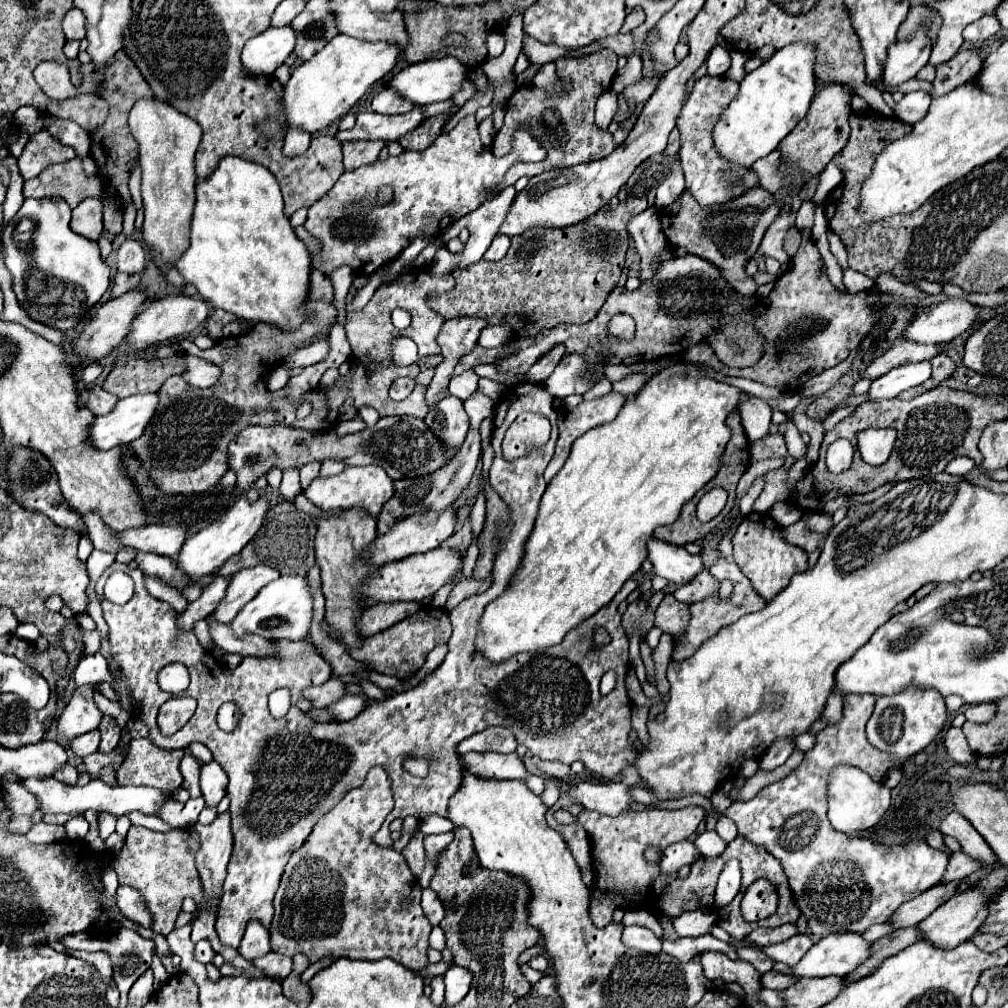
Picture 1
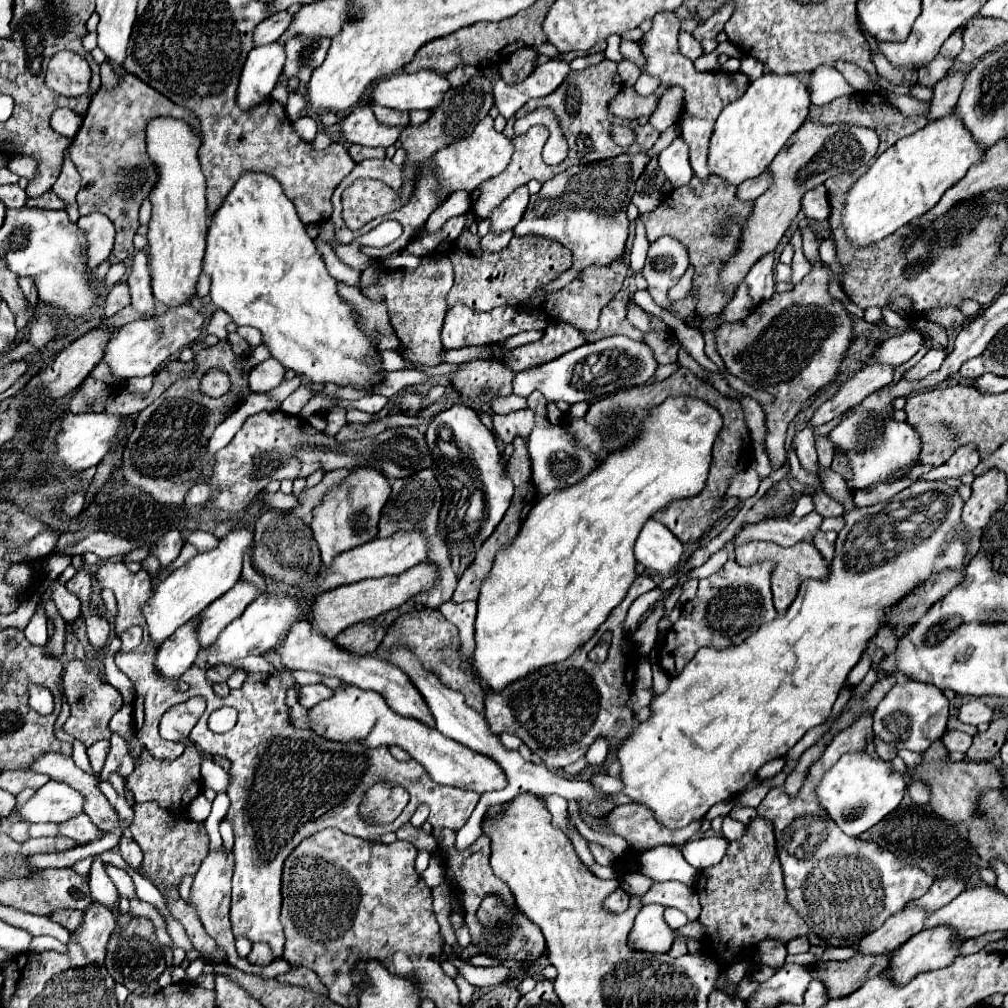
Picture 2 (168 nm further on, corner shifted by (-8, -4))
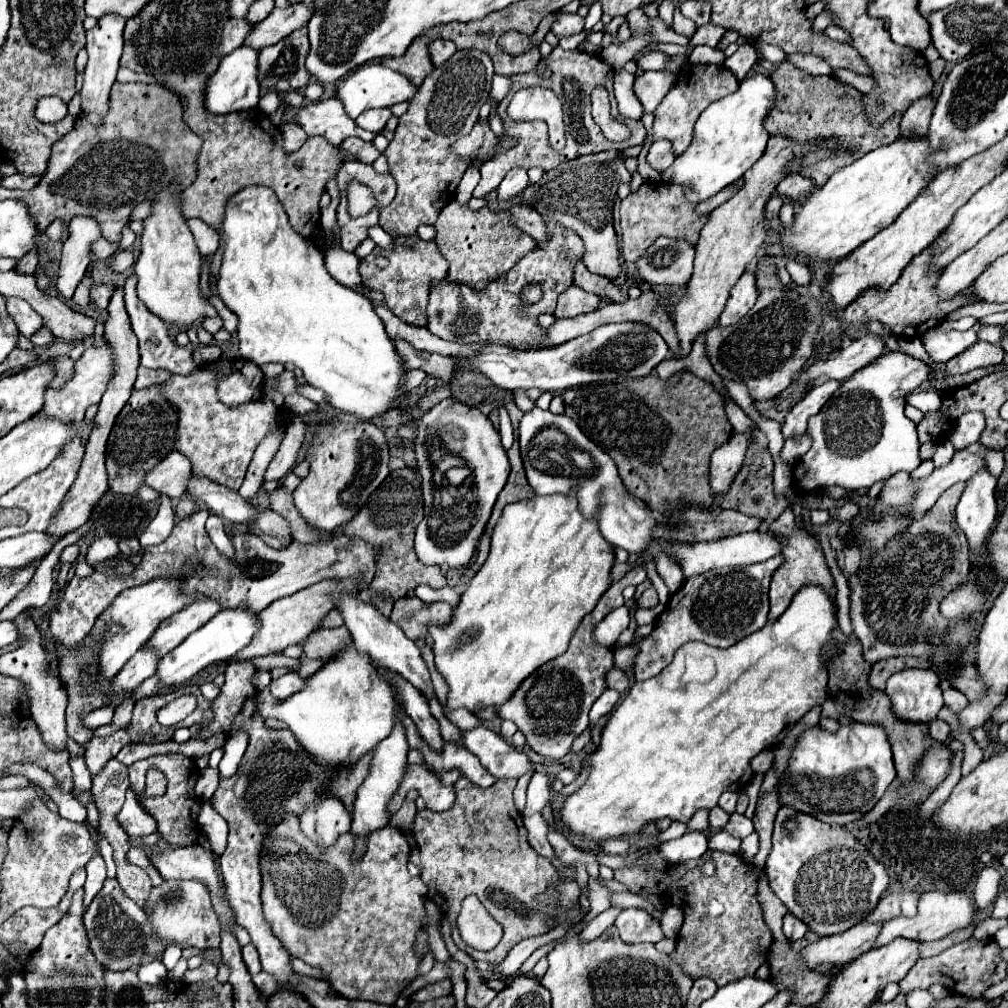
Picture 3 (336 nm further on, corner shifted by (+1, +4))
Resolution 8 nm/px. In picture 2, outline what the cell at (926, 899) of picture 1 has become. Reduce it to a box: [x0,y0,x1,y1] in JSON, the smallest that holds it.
[857,907,931,955]

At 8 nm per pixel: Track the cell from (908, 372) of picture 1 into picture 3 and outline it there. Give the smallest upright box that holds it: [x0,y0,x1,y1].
[920,321,982,363]

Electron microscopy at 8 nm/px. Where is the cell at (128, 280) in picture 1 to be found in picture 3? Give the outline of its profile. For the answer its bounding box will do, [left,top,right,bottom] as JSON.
[90,283,114,309]

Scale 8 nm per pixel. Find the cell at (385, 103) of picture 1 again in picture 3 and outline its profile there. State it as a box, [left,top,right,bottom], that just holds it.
[356,109,392,133]

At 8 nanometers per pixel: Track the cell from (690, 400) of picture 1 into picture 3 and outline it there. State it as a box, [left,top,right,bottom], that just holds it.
[430,491,614,711]

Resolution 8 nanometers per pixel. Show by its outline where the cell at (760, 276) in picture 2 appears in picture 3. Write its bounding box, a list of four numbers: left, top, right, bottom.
[720,267,758,327]

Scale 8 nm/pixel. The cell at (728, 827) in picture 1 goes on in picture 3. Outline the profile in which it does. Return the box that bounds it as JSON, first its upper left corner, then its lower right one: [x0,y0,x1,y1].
[710,807,728,829]

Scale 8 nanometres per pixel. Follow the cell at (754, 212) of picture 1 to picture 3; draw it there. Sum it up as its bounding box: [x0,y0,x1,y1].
[620,183,706,263]

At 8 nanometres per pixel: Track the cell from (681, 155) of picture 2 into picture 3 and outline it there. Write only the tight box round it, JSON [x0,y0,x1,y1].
[648,139,676,171]

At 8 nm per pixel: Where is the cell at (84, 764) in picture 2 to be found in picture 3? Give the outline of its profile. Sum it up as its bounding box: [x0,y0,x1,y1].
[70,757,92,791]

